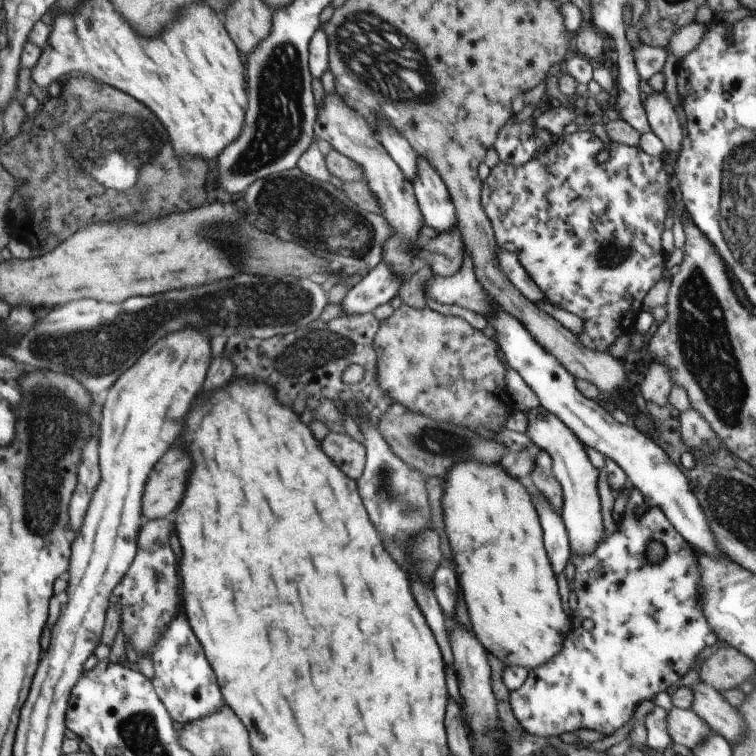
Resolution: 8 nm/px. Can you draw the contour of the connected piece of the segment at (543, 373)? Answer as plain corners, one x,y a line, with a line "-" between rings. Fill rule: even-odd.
489,294
485,296
495,308
495,312
487,316
485,321
494,330
492,337
495,338
495,344
499,344
499,352
503,354
509,368
513,369
531,389
539,400
539,407
557,416
579,442
615,462
623,470
627,480
643,496
643,504
635,510
635,516
639,518
645,508
659,508
671,526
674,526
674,530
690,544
694,554
709,554
715,558
729,560
729,556
723,550
719,550
719,544
715,542
715,536
709,530
706,515
703,514
702,506
695,498
694,492
690,490
686,476
671,462
654,439
643,435
629,423
619,424
595,401
582,396
574,386
575,377
549,351
543,350
531,338
530,332
519,324
514,315
505,312
505,308
501,308

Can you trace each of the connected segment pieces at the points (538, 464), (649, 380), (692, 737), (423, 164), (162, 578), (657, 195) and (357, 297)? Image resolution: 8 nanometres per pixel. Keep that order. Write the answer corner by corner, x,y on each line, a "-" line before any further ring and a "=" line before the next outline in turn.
538,451
538,455
535,457
535,468
531,472
531,482
535,486
535,490
539,494
543,494
543,498
553,504
551,508
561,513
562,500
562,488
561,484
557,479
554,478
553,474
553,460
549,455
546,455
543,451
=
651,360
639,386
639,394
644,401
663,406
667,403
672,385
673,380
671,380
669,368
659,360
=
674,708
666,714
667,733
671,741
693,752
709,733
710,727
693,710
=
416,156
416,162
417,170
415,178
411,180
411,186
414,188
419,212
427,227
432,228
437,235
443,234
456,227
456,217
448,190
425,158
=
153,520
147,526
143,525
138,540
137,557
113,595
121,608
124,637
131,646
137,648
139,655
147,640
154,645
161,640
161,636
167,632
167,626
175,620
175,616
181,610
179,570
177,570
177,558
169,544
169,536
171,536
171,522
167,520
=
579,129
573,134
556,136
543,152
535,152
533,158
525,162
523,166
509,166
498,164
489,170
487,179
483,181
481,188
481,204
487,219
490,220
494,230
494,239
501,250
513,252
519,260
519,264
525,273
533,280
533,284
543,292
545,301
554,307
564,310
580,318
583,324
581,333
575,334
579,340
579,346
587,350
607,353
607,348
615,342
617,336
629,334
625,326
633,326
637,314
641,312
641,300
647,294
647,290
661,278
663,270
663,254
661,254
661,232
663,232
663,220
667,216
669,206
669,194
667,194
667,174
661,168
661,162
657,157
645,154
638,146
625,146
617,142
608,143
608,159
605,162
597,162
597,152
604,148
599,138
591,136
590,130
=
380,260
362,276
341,300
342,316
371,313
377,306
388,304
403,282
401,274
393,274
389,264

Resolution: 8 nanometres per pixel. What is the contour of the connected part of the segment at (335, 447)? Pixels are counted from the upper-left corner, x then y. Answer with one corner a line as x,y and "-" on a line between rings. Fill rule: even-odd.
328,433
323,441
323,450
351,474
351,478
358,480
362,477
362,471
365,469
365,448
359,442
355,442
346,433

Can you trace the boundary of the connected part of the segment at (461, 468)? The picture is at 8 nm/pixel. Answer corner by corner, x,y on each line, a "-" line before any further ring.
475,460
459,462
447,470
441,492
441,510
457,584
469,612
471,630
481,646
503,665
527,671
546,665
557,657
567,632
567,616
561,610
557,582
551,572
553,568
549,566
541,544
542,526
537,522
538,514
535,514
535,508
519,480
507,476
500,465

